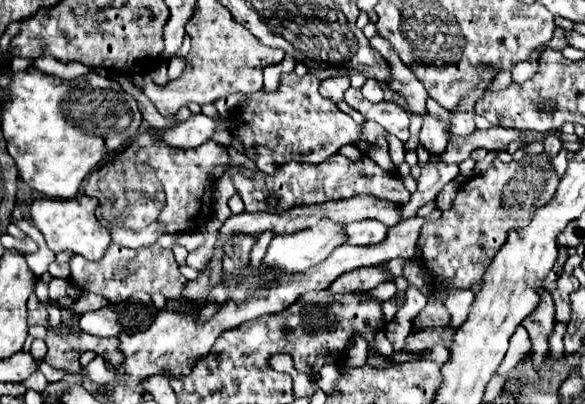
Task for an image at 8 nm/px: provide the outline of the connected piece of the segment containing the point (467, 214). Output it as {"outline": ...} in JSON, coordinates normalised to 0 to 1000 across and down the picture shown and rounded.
{"outline":[[[921,381],[908,401],[856,401],[846,391],[829,431],[788,455],[768,525],[757,525],[747,545],[726,545],[716,599],[726,658],[730,668],[740,668],[740,683],[754,683],[754,708],[744,713],[730,743],[730,757],[713,787],[706,787],[709,817],[768,807],[771,782],[757,743],[778,718],[802,718],[805,708],[822,703],[843,634],[853,624],[856,604],[863,604],[867,574],[884,564],[884,554],[904,554],[908,525],[938,505],[938,495],[928,495],[938,485],[938,470],[932,465],[942,460],[949,475],[952,455],[956,436],[935,381]]]}

